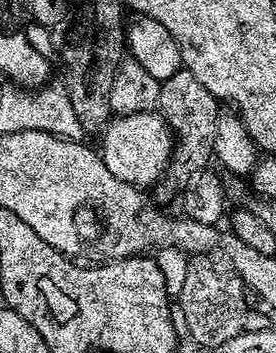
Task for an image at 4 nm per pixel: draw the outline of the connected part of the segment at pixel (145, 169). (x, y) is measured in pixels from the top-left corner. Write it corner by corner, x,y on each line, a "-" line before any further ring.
158,110
114,116
101,133
100,139
100,155
108,171
120,178
120,182
128,182
133,188
143,190
157,184
166,175
176,147
175,137

